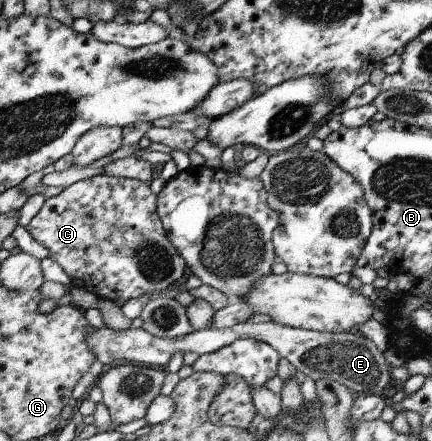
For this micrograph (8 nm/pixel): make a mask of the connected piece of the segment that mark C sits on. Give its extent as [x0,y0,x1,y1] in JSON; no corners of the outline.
[24,174,186,307]

